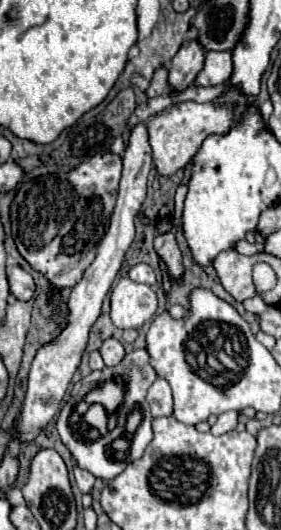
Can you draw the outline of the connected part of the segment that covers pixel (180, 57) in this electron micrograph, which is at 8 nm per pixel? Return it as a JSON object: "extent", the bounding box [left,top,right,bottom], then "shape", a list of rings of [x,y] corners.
{"extent":[170,39,206,91],"shape":[[[192,39],[188,41],[188,45],[180,47],[176,57],[172,59],[174,67],[170,71],[170,85],[178,91],[192,85],[204,65],[204,55],[206,49],[202,49],[202,43],[198,39]]]}

